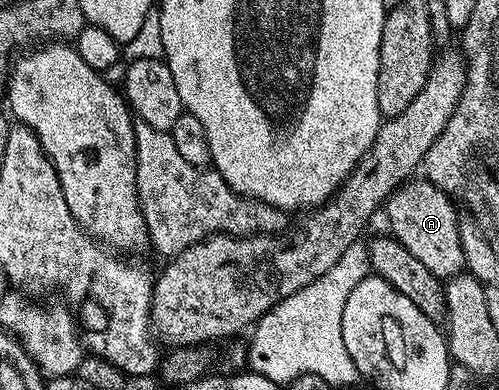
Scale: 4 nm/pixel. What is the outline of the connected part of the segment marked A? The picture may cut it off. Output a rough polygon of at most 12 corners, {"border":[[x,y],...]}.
{"border":[[416,177],[388,197],[388,227],[434,277],[465,270],[453,200]]}

